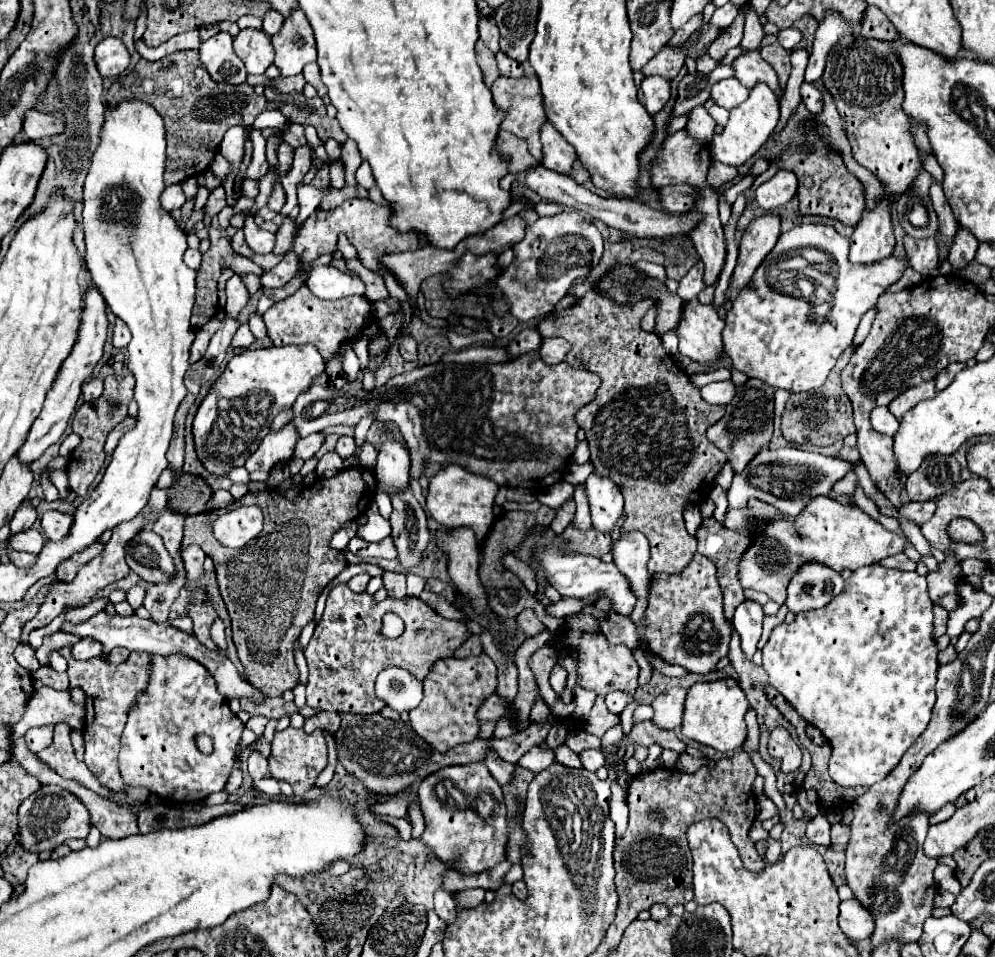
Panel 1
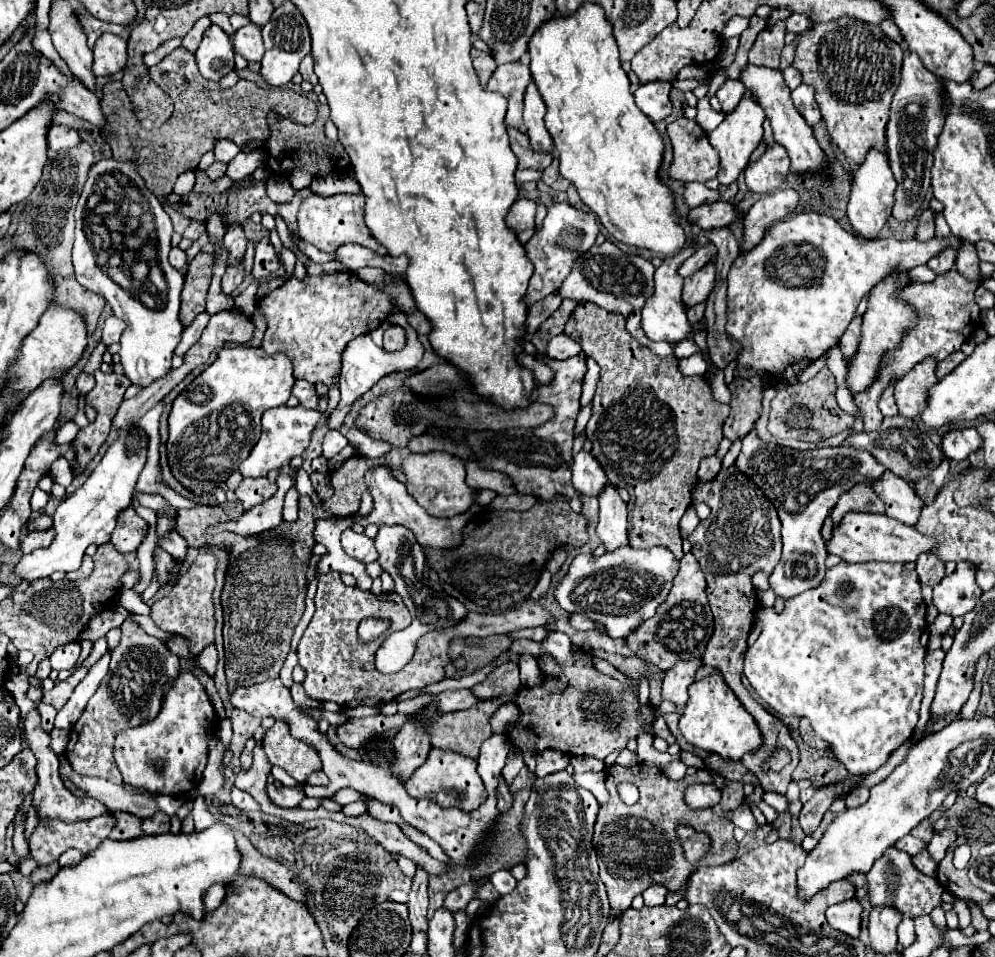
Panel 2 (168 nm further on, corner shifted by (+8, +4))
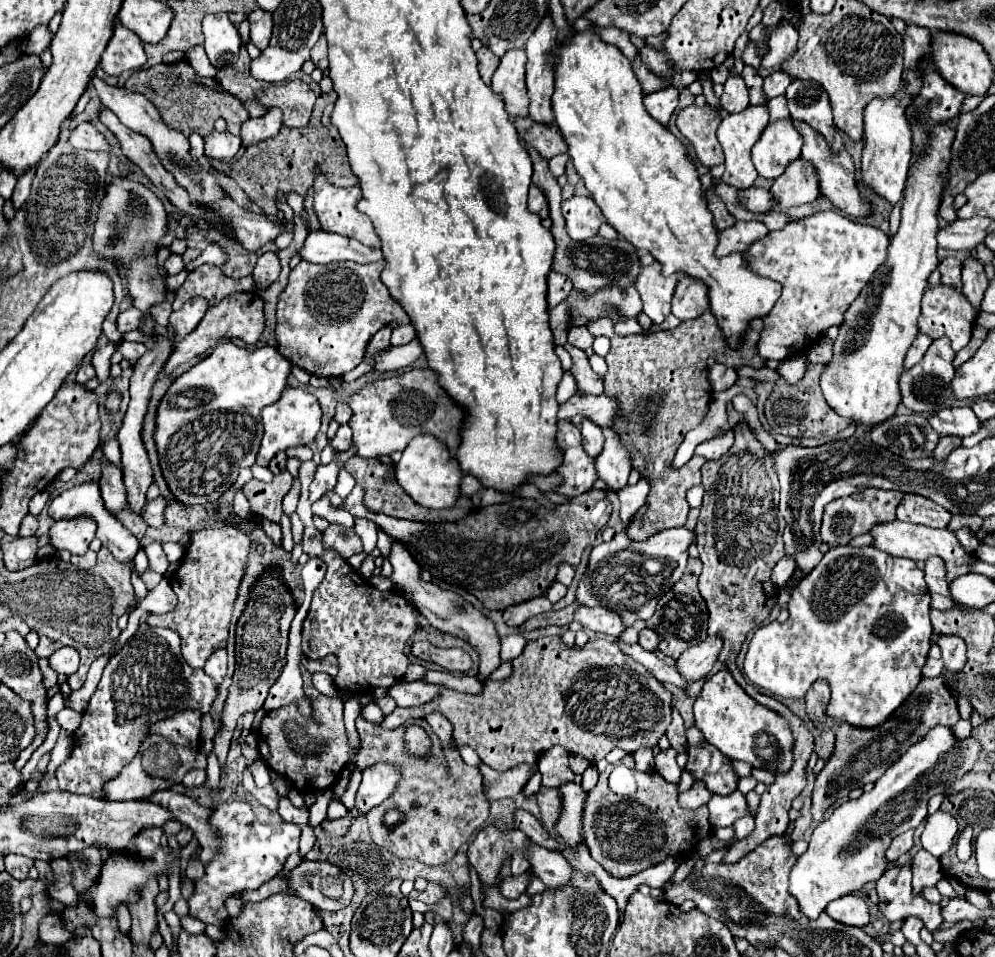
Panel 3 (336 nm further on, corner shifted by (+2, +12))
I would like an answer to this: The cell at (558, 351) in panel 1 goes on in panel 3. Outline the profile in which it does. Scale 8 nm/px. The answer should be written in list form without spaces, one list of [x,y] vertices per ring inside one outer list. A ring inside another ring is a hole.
[[[572,327],[568,331],[568,343],[572,343],[578,349],[588,349],[592,347],[594,337],[590,335],[590,331],[586,331],[586,327]]]

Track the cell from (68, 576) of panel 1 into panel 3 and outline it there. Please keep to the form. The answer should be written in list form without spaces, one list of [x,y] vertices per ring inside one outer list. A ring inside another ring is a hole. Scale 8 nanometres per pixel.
[[[88,551],[86,555],[74,555],[70,559],[70,563],[76,565],[76,567],[80,567],[80,569],[92,569],[96,565],[96,553]]]

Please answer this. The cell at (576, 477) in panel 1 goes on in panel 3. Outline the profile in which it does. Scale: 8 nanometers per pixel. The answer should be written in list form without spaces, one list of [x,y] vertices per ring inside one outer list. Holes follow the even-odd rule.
[[[602,428],[604,431],[604,449],[602,455],[596,459],[596,471],[598,477],[606,483],[608,489],[618,491],[628,485],[628,475],[630,475],[630,455],[622,451],[622,445],[618,443],[618,437],[614,435],[612,429]]]

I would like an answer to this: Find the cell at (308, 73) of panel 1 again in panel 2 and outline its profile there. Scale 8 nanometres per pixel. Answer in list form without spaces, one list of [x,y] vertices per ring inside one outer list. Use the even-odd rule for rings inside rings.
[[[308,55],[308,57],[302,61],[302,65],[300,65],[300,75],[302,75],[306,81],[310,81],[312,85],[316,85],[316,83],[318,83],[318,77],[316,77],[316,73],[312,71],[312,65],[314,65],[312,55]]]

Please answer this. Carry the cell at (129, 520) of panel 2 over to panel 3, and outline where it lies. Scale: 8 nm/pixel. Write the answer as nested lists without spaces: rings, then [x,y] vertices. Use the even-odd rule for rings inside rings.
[[[102,463],[102,475],[100,475],[100,487],[102,487],[102,499],[110,513],[118,515],[124,509],[128,509],[128,493],[122,481],[122,473],[110,465]]]

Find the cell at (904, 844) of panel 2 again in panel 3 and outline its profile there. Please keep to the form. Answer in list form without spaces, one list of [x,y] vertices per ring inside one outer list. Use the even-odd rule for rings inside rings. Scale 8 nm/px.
[[[912,829],[902,833],[902,835],[898,835],[898,837],[894,837],[890,849],[886,851],[886,859],[896,861],[902,853],[908,853],[912,849],[912,843],[914,843],[914,831]]]

